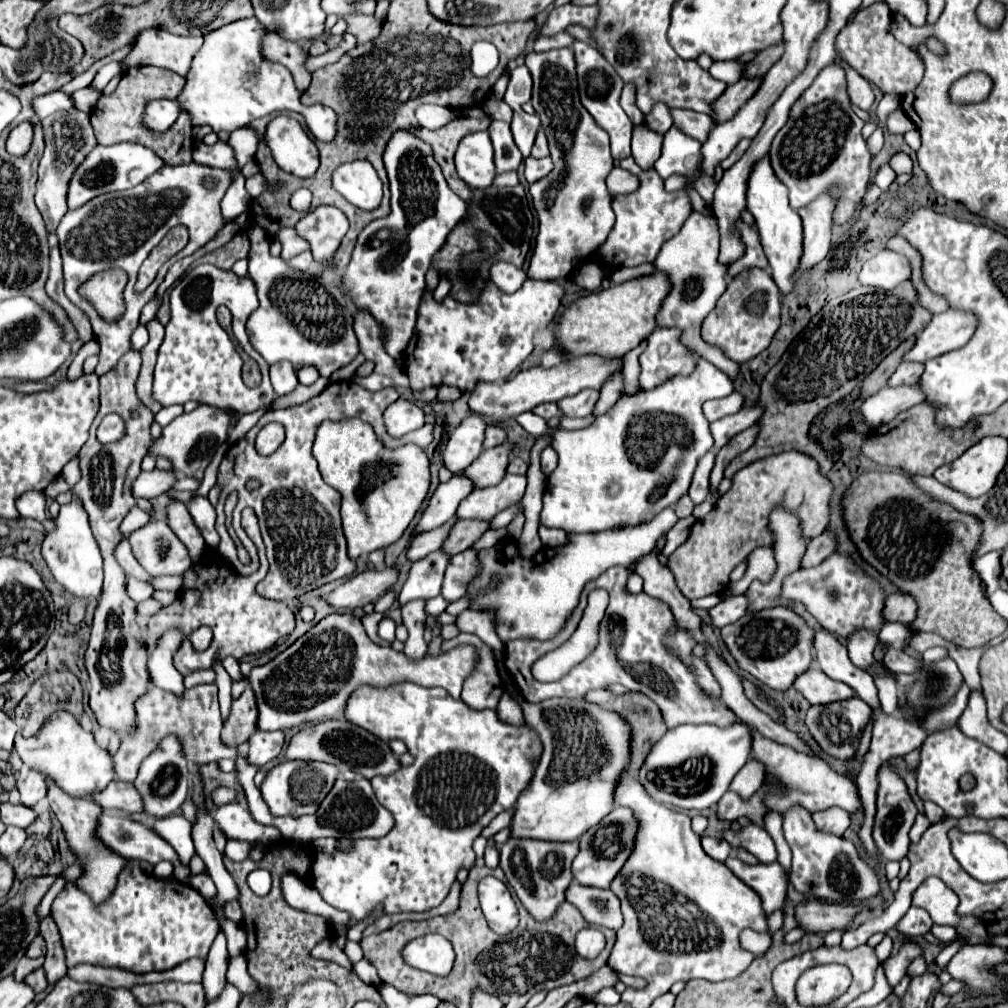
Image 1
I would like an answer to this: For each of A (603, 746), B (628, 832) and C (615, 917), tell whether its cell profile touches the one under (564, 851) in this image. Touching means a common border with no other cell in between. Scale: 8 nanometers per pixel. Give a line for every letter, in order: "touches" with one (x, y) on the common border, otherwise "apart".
A: touches (543, 839)
B: touches (572, 861)
C: touches (567, 889)

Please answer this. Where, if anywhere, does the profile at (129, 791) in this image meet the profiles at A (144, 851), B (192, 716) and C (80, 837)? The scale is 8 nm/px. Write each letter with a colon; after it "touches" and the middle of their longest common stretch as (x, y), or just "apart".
A: touches (117, 810)
B: touches (124, 780)
C: touches (96, 803)

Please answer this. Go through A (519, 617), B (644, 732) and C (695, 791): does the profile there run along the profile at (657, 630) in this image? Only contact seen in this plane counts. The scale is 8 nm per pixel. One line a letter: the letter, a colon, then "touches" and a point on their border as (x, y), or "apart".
A: touches (591, 581)
B: touches (654, 703)
C: touches (705, 723)

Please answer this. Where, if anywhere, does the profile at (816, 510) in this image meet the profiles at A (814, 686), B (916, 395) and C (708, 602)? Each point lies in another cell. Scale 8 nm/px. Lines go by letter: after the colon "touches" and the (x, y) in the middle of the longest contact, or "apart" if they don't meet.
A: apart
B: apart
C: touches (706, 595)

